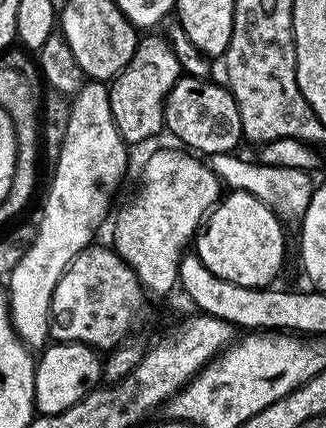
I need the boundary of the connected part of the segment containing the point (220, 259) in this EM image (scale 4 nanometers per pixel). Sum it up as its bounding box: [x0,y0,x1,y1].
[195,190,285,287]

